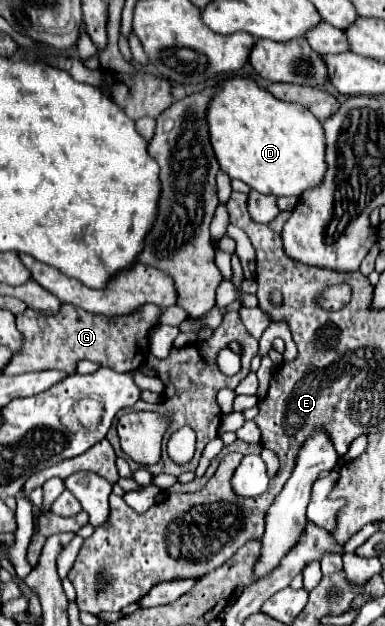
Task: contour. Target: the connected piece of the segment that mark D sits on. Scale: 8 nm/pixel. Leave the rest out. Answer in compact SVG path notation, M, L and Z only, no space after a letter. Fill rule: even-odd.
M232 78L222 82L220 92L214 94L208 108L210 142L218 158L220 170L230 178L246 182L252 190L272 196L296 196L300 198L304 190L316 188L324 180L326 172L326 138L322 124L300 104L288 104L276 100L264 88L250 78Z

